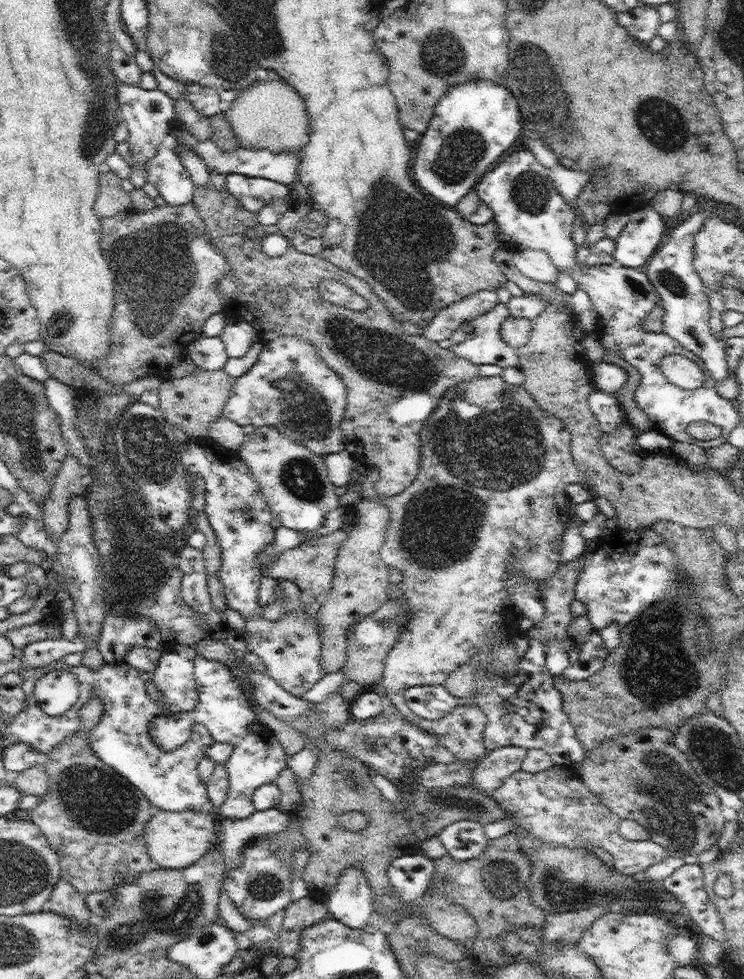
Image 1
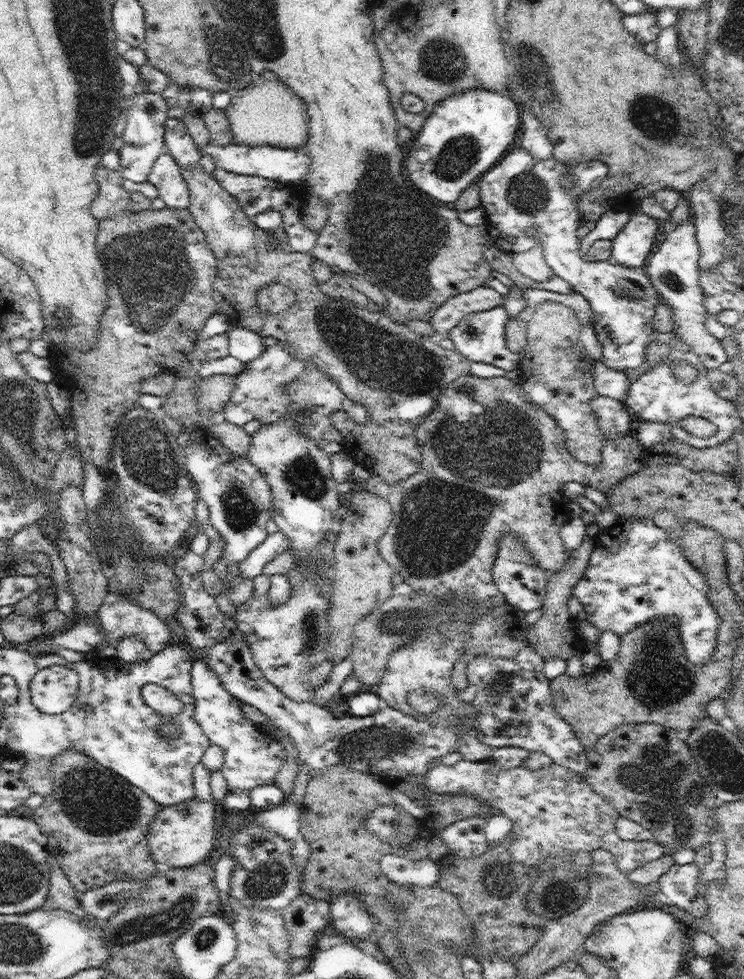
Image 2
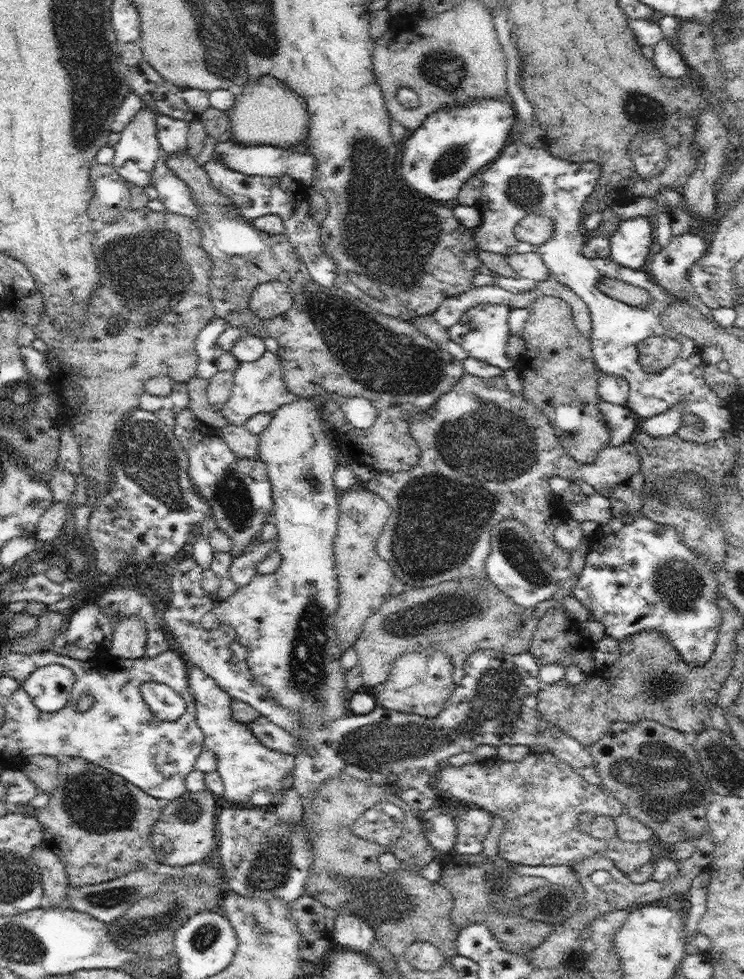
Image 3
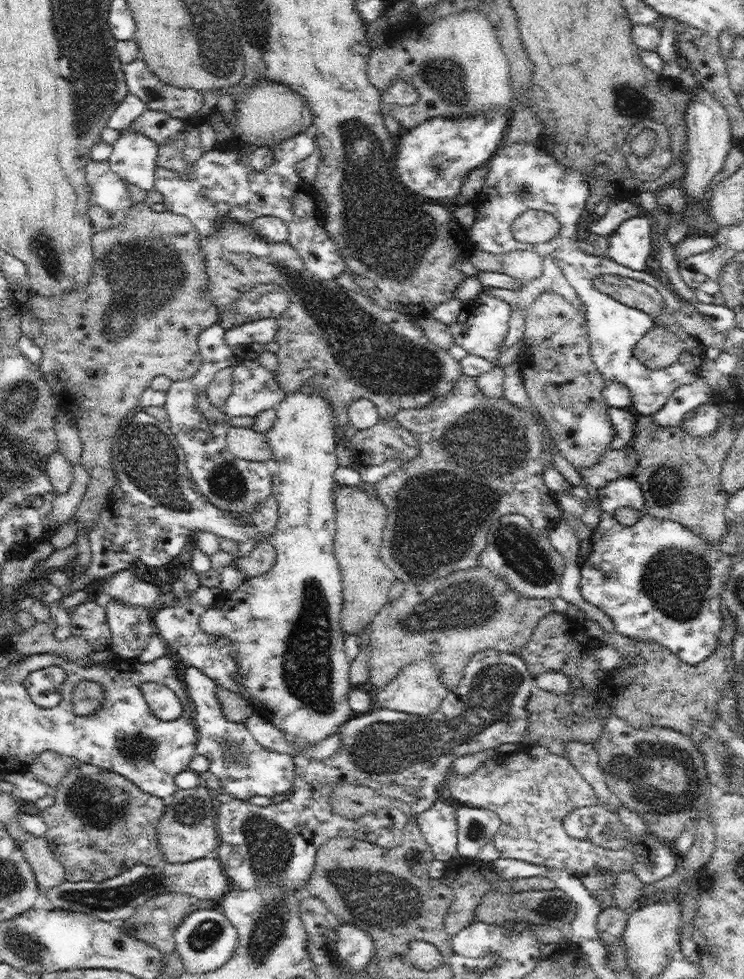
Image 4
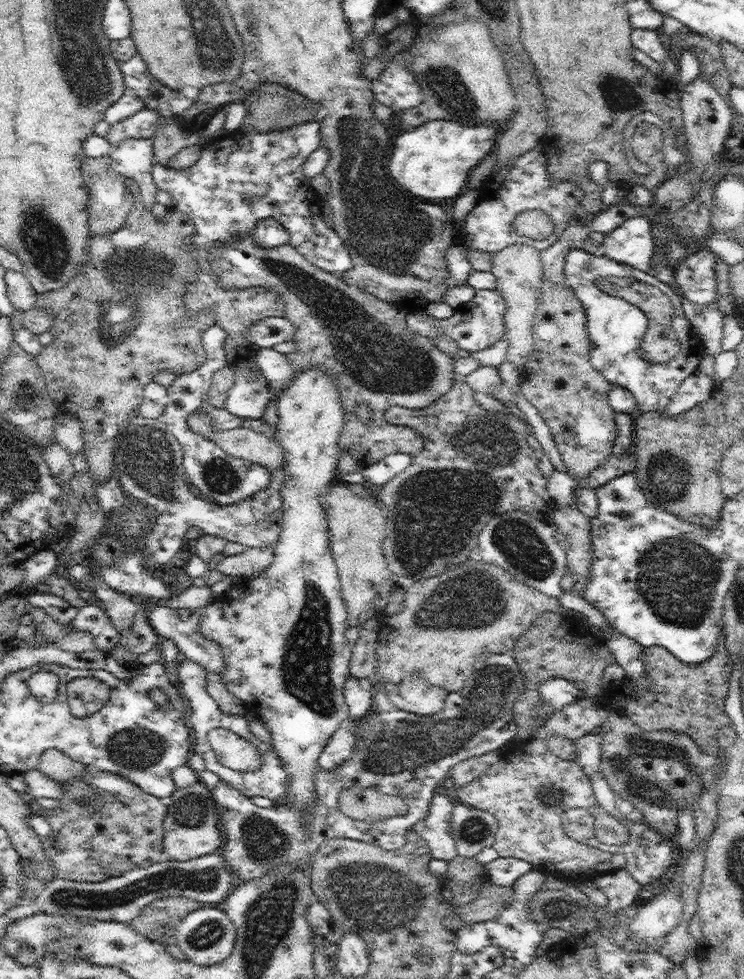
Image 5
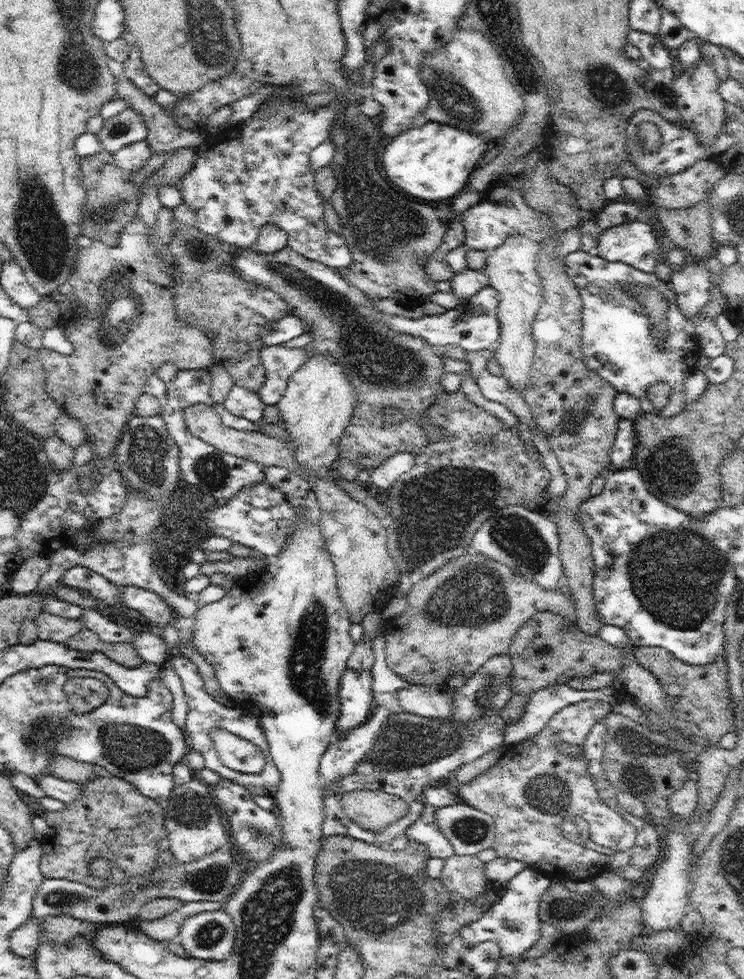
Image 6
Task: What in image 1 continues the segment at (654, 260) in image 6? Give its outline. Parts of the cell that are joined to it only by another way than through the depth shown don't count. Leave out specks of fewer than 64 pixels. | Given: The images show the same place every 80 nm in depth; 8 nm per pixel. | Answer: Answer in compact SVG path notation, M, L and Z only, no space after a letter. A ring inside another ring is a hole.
M651 204L636 208L628 215L628 222L615 240L614 258L622 266L638 269L651 259L660 238L669 230L664 225L664 216Z

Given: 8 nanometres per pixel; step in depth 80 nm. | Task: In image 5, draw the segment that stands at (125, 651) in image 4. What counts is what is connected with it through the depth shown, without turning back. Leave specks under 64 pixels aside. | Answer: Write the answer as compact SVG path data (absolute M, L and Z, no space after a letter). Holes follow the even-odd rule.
M78 564L70 565L66 571L68 571L70 578L76 582L76 584L86 583L94 589L94 595L98 597L99 604L104 608L105 613L109 616L111 623L117 628L119 632L119 644L125 646L132 654L144 654L149 650L152 650L156 645L160 645L163 640L153 629L153 626L149 623L149 610L141 604L138 604L133 598L110 588L103 580L100 580L98 576L92 576L91 572L94 571L93 565L83 566Z

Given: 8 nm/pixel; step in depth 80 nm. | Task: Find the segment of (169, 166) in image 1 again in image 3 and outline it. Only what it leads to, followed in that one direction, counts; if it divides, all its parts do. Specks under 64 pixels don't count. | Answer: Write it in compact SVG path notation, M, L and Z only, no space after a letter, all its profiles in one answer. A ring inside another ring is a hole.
M162 153L153 168L152 184L158 191L158 199L170 212L189 216L198 223L199 210L195 205L192 193L186 185L167 165L166 153Z

